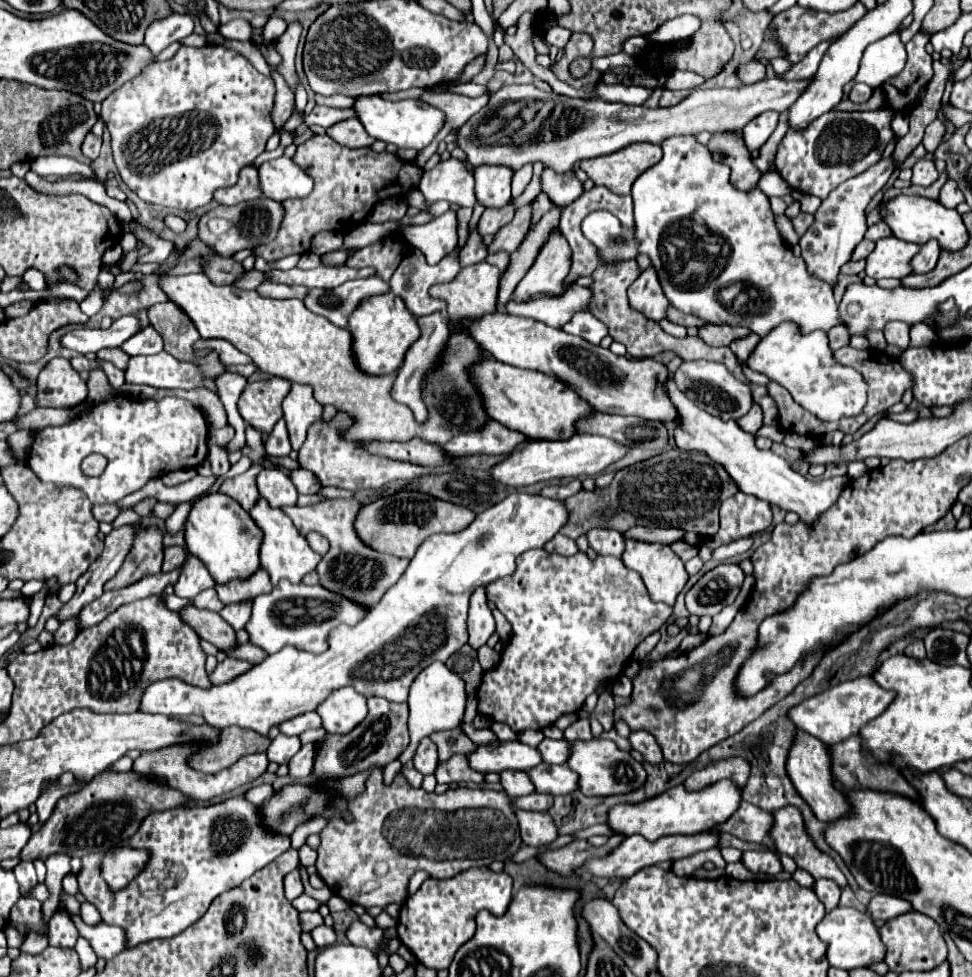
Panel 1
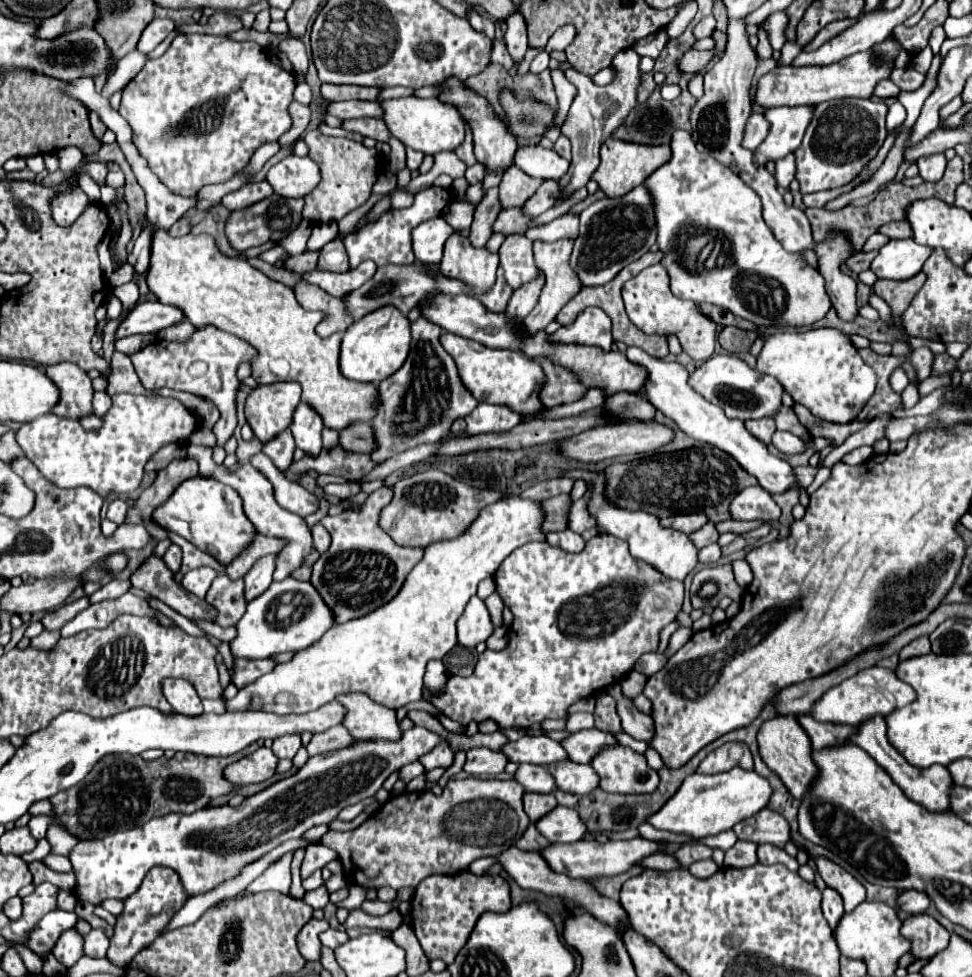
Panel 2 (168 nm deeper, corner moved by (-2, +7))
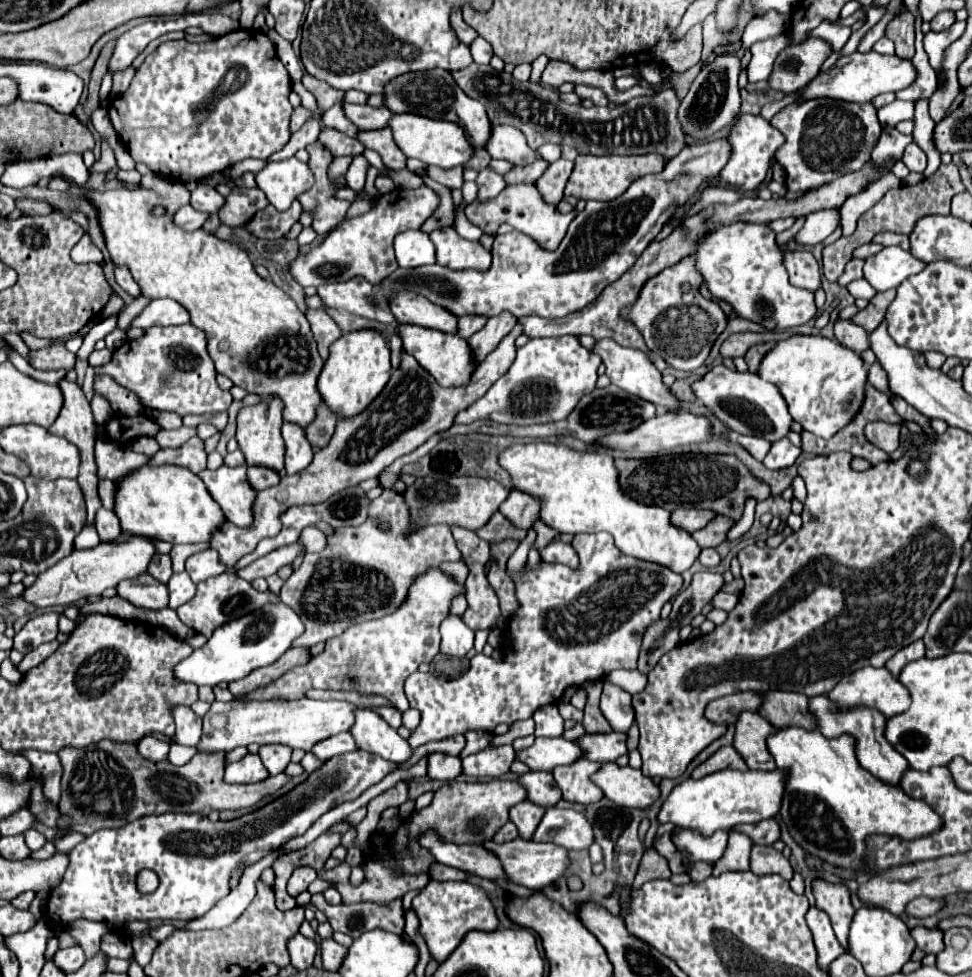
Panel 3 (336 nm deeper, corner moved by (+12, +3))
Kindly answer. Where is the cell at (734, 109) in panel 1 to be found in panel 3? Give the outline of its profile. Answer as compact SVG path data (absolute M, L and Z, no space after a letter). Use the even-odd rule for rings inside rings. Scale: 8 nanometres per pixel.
M876 51L870 53L852 53L840 57L826 73L820 73L816 79L812 79L802 99L816 99L816 97L830 97L830 99L842 99L852 103L868 103L880 93L896 93L900 89L906 89L916 81L916 69L910 59L902 59L896 55L880 55Z

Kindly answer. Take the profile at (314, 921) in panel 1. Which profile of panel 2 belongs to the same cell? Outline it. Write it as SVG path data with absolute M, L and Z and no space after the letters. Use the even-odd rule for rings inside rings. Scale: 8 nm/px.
M312 917L300 931L298 935L298 947L300 953L304 955L306 961L318 961L320 959L320 939L318 933L326 931L330 925L326 919L316 919Z

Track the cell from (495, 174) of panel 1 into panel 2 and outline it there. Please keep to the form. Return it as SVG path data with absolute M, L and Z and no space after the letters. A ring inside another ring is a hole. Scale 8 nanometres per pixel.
M454 77L446 79L440 87L442 87L440 99L452 103L460 111L460 115L466 117L466 121L470 123L472 133L474 133L474 155L476 155L478 163L482 163L486 167L486 173L502 173L502 171L510 169L514 165L514 153L518 149L518 141L508 131L508 127L502 123L502 119L492 115L486 99L478 97L474 91L466 89L464 83L460 83Z

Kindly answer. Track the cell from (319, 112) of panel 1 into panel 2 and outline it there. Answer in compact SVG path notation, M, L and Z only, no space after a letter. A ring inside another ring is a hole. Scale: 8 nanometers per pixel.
M334 101L326 107L328 115L338 119L356 119L356 117L382 117L378 101Z

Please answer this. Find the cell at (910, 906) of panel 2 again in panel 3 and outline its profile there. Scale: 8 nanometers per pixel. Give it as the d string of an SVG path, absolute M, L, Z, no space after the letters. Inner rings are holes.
M918 897L918 899L914 899L914 901L908 903L908 907L906 907L906 915L914 915L914 917L930 917L930 915L938 913L944 905L946 905L944 899Z

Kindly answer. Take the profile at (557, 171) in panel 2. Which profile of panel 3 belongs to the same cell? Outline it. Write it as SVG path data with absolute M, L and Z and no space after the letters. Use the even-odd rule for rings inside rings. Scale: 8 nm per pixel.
M494 125L484 149L494 159L508 159L516 167L536 161L536 151L532 151L528 147L520 129L516 129L512 125Z

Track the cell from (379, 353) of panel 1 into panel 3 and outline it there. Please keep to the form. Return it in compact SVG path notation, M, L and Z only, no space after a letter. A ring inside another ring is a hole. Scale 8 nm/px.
M372 329L352 331L330 347L330 357L318 379L318 391L324 405L338 417L356 417L356 413L362 413L380 395L390 379L390 371L390 349L386 339Z

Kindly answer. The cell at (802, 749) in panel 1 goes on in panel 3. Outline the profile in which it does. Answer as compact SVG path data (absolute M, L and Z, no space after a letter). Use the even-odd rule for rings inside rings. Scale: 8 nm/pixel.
M752 711L740 713L734 727L734 747L744 757L748 767L758 771L774 771L774 759L766 749L768 733L772 733L774 727L764 717Z

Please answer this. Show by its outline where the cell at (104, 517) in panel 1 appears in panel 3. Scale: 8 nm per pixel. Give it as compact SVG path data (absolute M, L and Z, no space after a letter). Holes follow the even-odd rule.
M100 509L98 511L98 515L96 515L96 531L100 535L100 541L112 541L122 533L120 521L114 515L114 511L110 511L110 509Z

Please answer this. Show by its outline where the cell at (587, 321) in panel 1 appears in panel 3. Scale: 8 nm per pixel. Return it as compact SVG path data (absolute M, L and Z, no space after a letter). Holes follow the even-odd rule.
M574 335L530 339L524 347L518 349L512 367L488 389L484 397L460 411L454 423L468 425L478 419L494 419L506 425L536 425L562 421L564 417L568 417L568 413L572 413L572 409L586 393L594 391L598 379L598 365L600 357L584 349Z

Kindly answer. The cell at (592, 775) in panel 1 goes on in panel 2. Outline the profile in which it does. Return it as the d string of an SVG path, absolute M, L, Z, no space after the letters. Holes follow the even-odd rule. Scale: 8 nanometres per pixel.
M624 745L600 749L592 767L600 777L600 789L608 793L652 793L658 787L658 773L646 763L646 757Z

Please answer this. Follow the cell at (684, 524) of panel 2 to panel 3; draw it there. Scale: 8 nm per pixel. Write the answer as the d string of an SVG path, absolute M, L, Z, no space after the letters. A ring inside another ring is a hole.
M676 509L672 513L672 523L686 529L688 533L694 533L706 527L706 523L712 521L714 517L716 513L712 513L710 509Z

